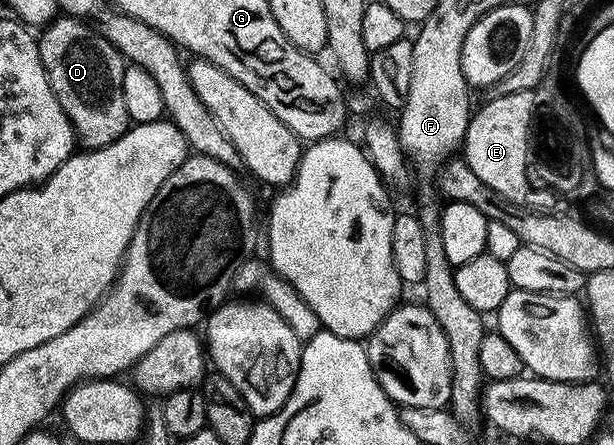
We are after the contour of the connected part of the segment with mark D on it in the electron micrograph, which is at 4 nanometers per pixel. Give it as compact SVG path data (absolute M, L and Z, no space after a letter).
M74 16L56 17L38 35L37 41L43 67L47 69L47 79L65 116L71 121L76 139L87 148L98 148L116 142L129 129L125 96L123 95L125 59L119 49L109 39L101 37L94 26L88 24L84 19Z

